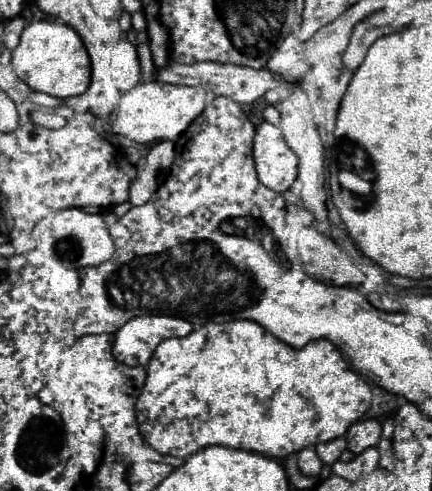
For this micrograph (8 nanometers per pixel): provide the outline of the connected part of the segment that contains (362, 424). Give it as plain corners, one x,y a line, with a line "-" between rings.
367,419
367,421
357,421
349,427
345,433
349,449
353,453
361,453
367,447
375,447
381,439
381,423
377,419

